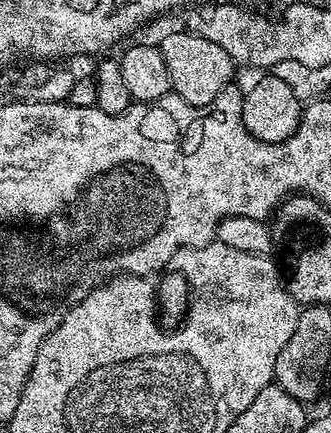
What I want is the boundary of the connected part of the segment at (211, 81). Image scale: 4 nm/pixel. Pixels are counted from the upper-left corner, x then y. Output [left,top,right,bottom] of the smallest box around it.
[159,30,235,106]

